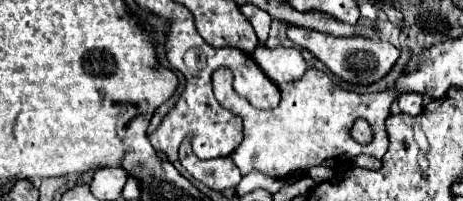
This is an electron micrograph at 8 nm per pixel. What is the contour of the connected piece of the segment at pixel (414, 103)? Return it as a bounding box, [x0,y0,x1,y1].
[397,93,423,115]

